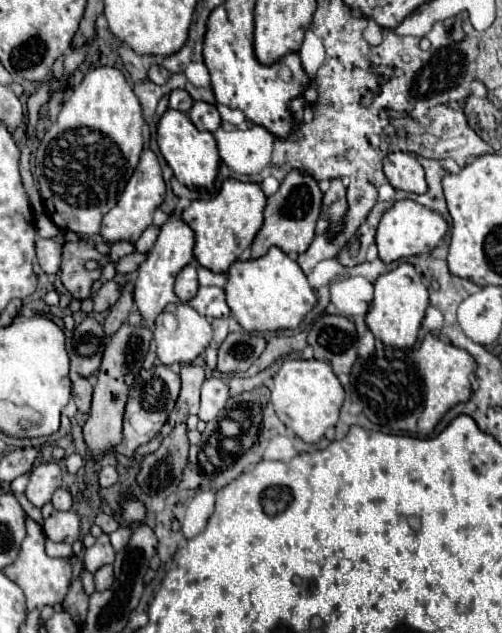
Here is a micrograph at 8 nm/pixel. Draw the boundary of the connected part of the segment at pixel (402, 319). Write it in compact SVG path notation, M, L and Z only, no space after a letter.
M400 263L394 271L380 275L374 283L374 301L366 315L366 323L376 339L384 345L410 349L414 347L420 331L420 323L424 319L428 307L428 287L420 273L416 273L414 265Z

